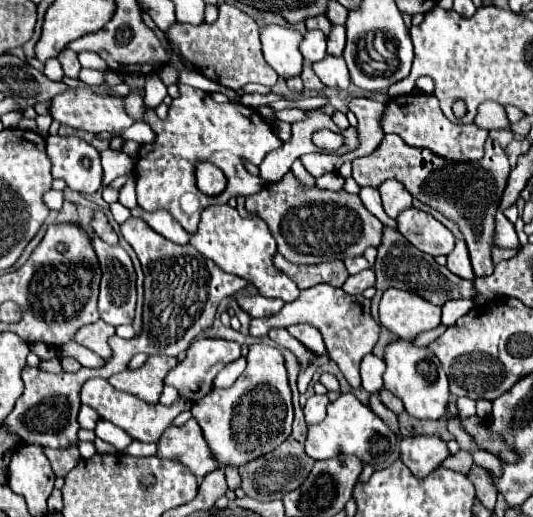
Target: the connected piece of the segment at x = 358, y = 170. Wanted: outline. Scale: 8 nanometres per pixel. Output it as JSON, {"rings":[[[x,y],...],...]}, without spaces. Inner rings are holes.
{"rings":[[[386,136],[374,154],[364,158],[356,158],[352,162],[352,178],[360,186],[374,186],[378,188],[388,178],[396,178],[406,186],[406,190],[418,198],[420,202],[428,204],[430,208],[444,214],[452,220],[458,230],[462,232],[470,262],[476,276],[492,274],[492,250],[494,246],[494,214],[498,212],[502,192],[506,188],[506,180],[510,174],[510,164],[504,150],[494,140],[486,140],[486,152],[480,160],[474,162],[452,162],[438,154],[432,154],[428,148],[414,148],[408,146],[398,136]]]}

